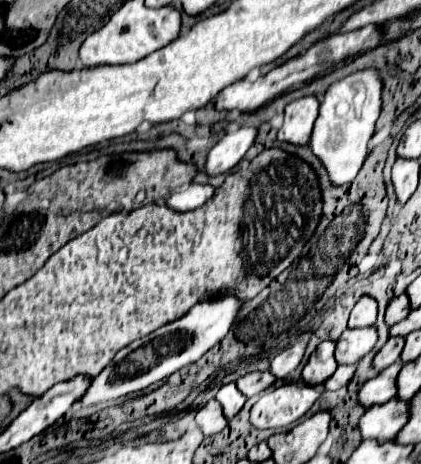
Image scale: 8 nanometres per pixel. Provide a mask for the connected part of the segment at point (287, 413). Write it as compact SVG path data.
M304 385L296 391L278 387L262 395L250 409L250 423L256 429L278 429L292 425L302 417L312 403L318 399L318 391L310 385Z

